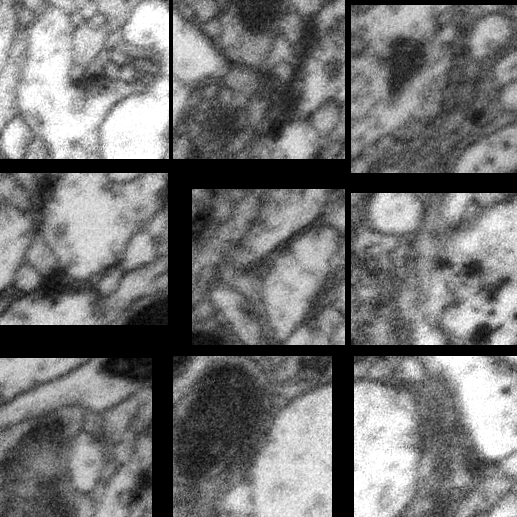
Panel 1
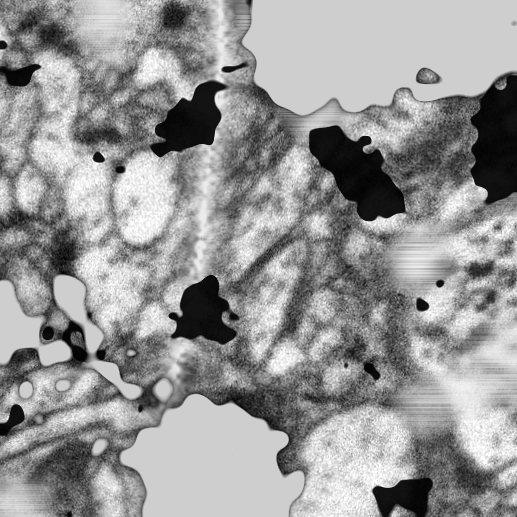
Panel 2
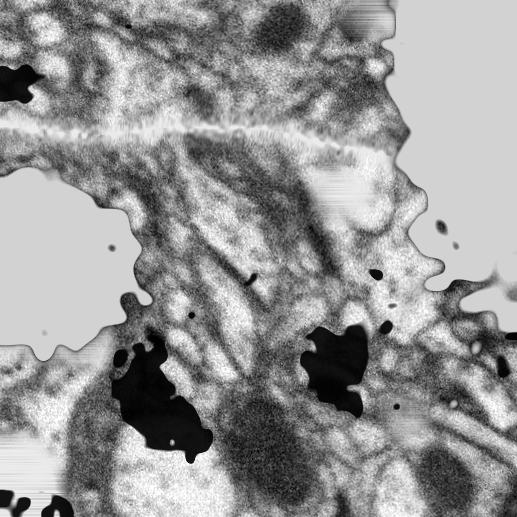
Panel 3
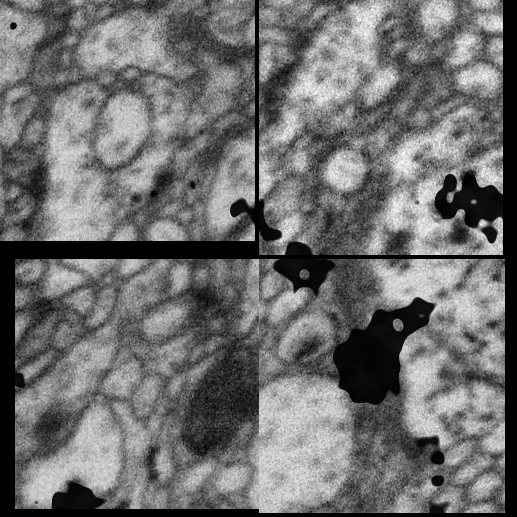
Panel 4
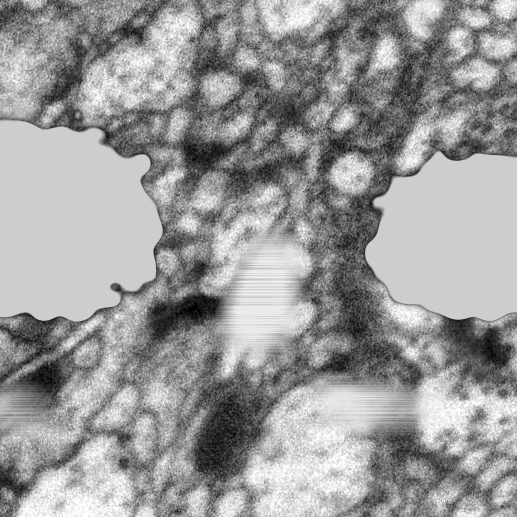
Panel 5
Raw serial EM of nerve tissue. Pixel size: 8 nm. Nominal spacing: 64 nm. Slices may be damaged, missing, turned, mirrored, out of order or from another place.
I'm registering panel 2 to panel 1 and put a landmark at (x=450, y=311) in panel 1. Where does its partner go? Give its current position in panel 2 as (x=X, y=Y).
(x=452, y=311)

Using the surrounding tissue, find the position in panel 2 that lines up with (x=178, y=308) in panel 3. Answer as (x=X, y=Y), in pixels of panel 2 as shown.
(x=319, y=305)

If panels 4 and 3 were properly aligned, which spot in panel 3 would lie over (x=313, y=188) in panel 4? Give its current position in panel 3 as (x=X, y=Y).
(x=161, y=228)

